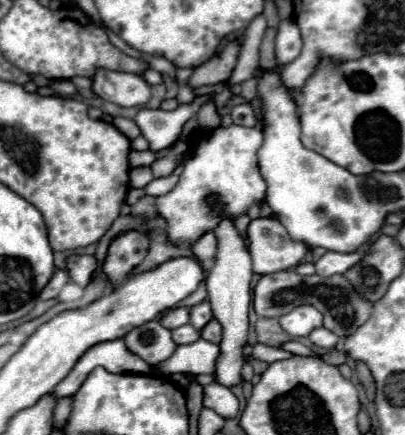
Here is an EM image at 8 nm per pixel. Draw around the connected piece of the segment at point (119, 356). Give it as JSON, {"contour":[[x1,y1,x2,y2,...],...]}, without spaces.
{"contour":[[119,338,119,340,111,340,111,342,101,342,101,344,95,344,93,348,89,348,79,358,79,362,73,366,73,370,55,386,53,394,57,398,75,394,79,390,79,384,83,384,83,380,89,376,89,372,95,370,97,366,107,368,107,372,115,372,115,374,151,373,150,366,129,351,125,342]]}

